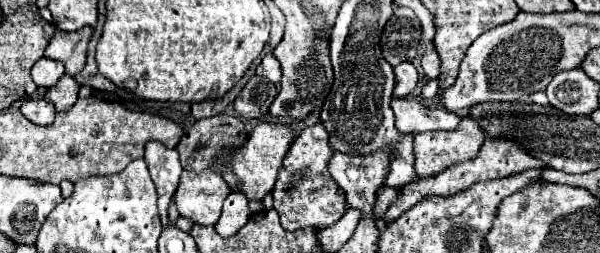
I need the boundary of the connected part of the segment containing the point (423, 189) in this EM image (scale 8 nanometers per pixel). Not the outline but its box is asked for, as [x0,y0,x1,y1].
[385,139,543,221]

